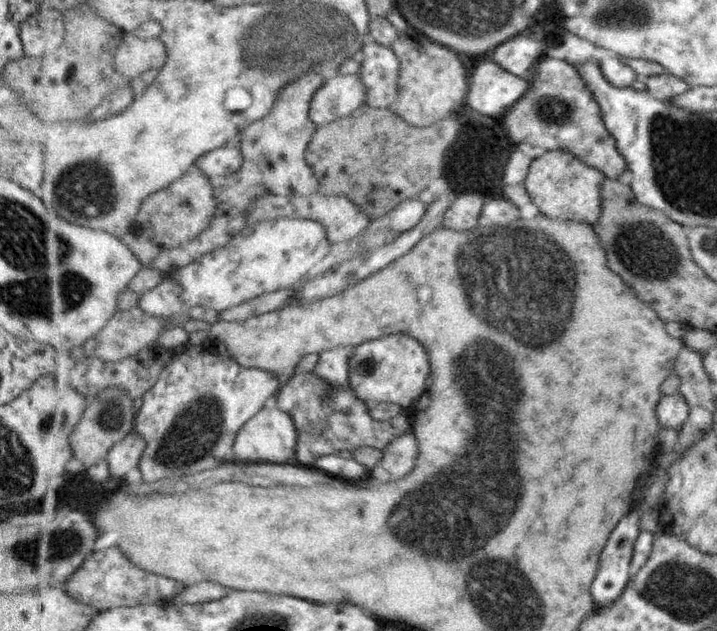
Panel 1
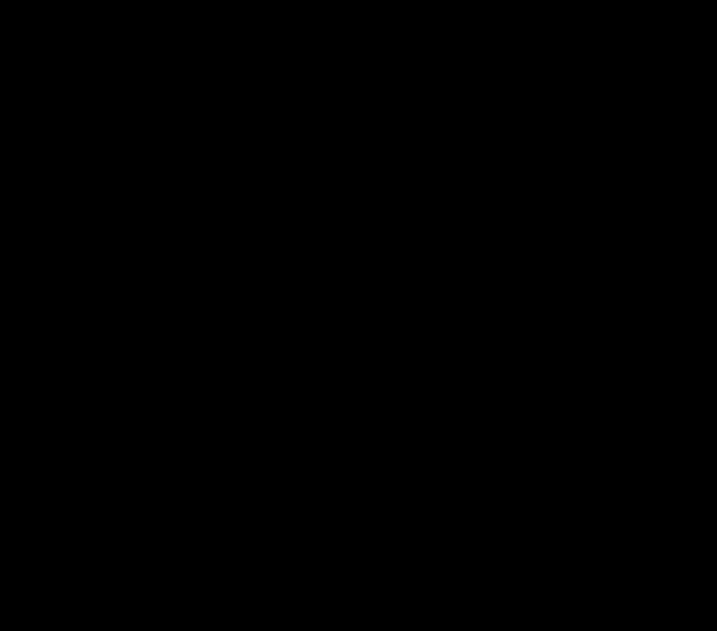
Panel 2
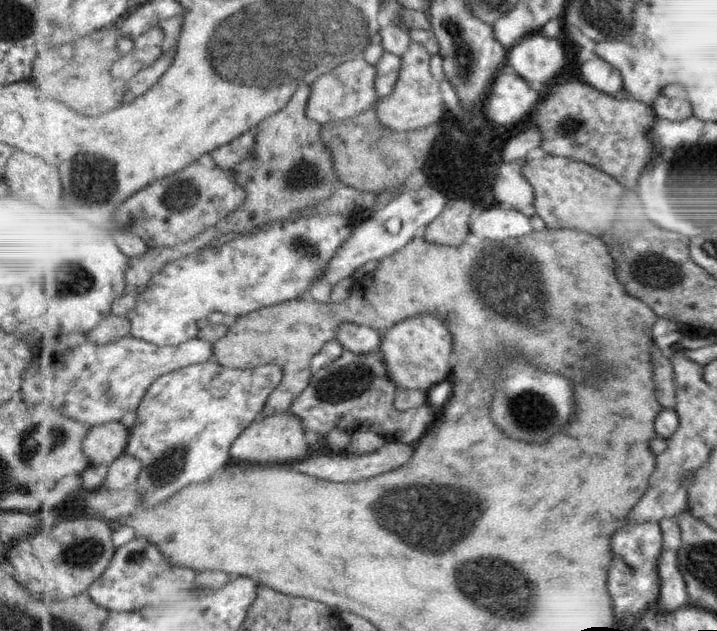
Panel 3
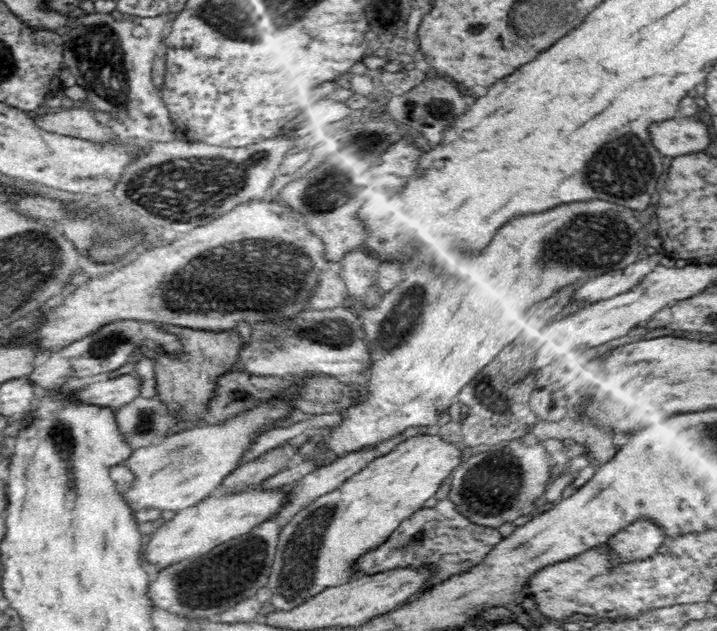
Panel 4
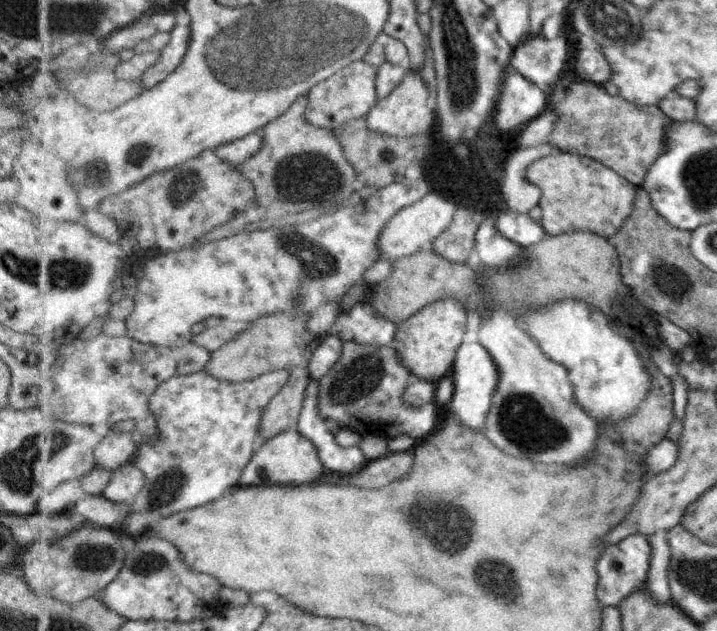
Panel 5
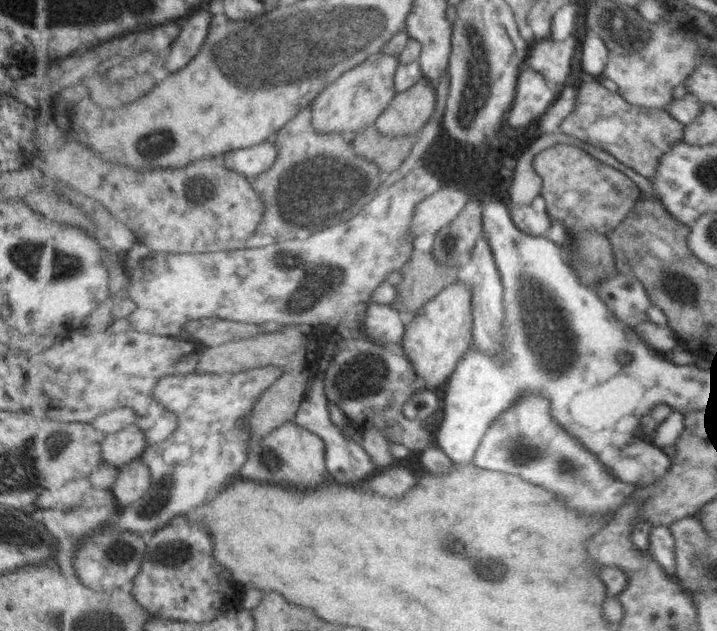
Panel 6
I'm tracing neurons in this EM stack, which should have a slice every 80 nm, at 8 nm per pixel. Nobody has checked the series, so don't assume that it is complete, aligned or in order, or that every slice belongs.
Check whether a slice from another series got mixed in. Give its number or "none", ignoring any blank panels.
4

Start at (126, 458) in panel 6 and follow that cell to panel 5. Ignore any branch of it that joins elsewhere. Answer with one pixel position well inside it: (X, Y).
(117, 450)

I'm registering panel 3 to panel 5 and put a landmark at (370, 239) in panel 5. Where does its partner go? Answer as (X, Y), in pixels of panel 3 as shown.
(364, 238)

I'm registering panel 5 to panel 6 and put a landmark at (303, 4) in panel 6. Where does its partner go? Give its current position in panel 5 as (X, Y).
(294, 2)

